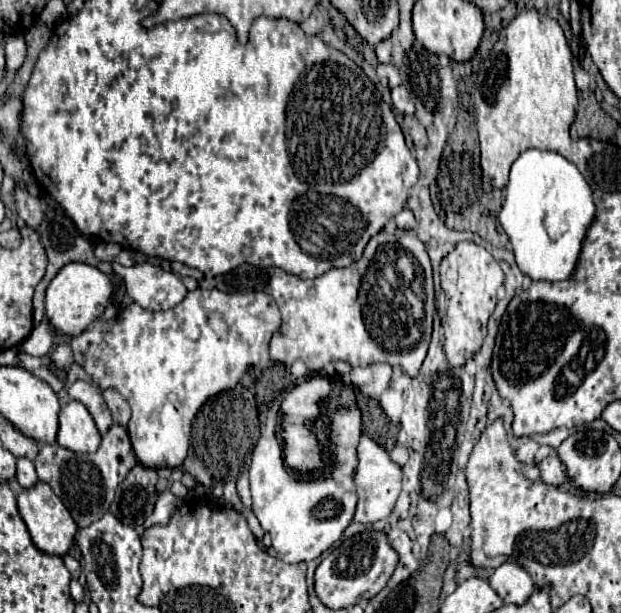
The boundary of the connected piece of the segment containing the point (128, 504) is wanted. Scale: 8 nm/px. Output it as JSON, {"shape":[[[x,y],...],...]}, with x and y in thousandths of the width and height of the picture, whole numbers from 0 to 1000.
{"shape":[[[221,757],[192,790],[176,835],[185,838],[185,845],[192,845],[198,855],[214,858],[227,868],[230,852],[237,842],[243,842],[256,809],[250,790],[253,770],[246,763]]]}

